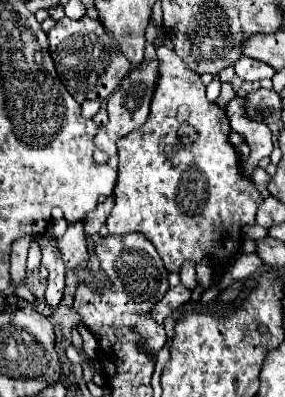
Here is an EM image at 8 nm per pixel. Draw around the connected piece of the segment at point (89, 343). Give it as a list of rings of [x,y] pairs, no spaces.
[[[79,324],[77,330],[79,330],[81,338],[83,338],[83,350],[85,350],[85,354],[95,356],[95,350],[97,350],[97,340],[95,340],[95,336],[93,336],[83,324]]]

